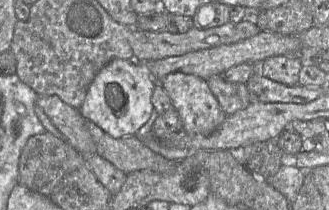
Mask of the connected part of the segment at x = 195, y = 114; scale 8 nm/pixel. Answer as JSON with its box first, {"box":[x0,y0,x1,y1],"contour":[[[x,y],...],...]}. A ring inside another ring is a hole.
{"box":[160,72,227,135],"contour":[[[173,72],[166,75],[160,84],[178,112],[186,133],[209,135],[227,116],[207,81],[198,76]]]}

